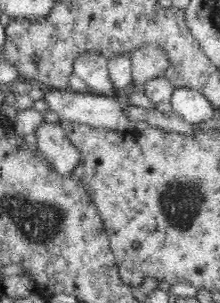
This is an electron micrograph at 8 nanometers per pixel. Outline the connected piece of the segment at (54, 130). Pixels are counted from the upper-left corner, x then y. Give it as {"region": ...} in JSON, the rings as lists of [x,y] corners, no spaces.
{"region":[[[44,122],[34,132],[37,138],[37,148],[55,171],[66,175],[80,164],[80,150],[72,145],[70,139],[66,138],[66,131],[58,123]]]}

